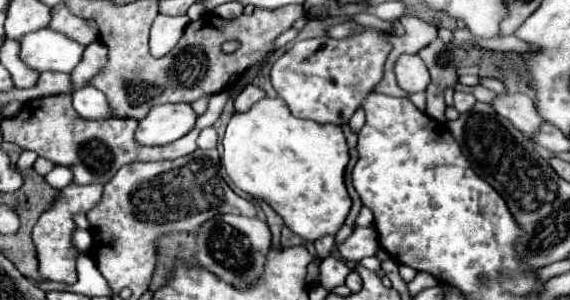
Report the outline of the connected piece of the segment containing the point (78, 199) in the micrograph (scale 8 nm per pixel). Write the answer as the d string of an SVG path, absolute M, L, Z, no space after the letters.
M68 184L60 190L50 210L46 210L38 222L36 222L36 252L38 252L38 272L44 282L62 282L62 284L74 284L78 280L76 276L76 258L78 250L72 244L72 232L76 230L74 216L76 214L88 214L92 206L96 206L102 198L102 186L100 184L88 184L88 186L76 186Z

